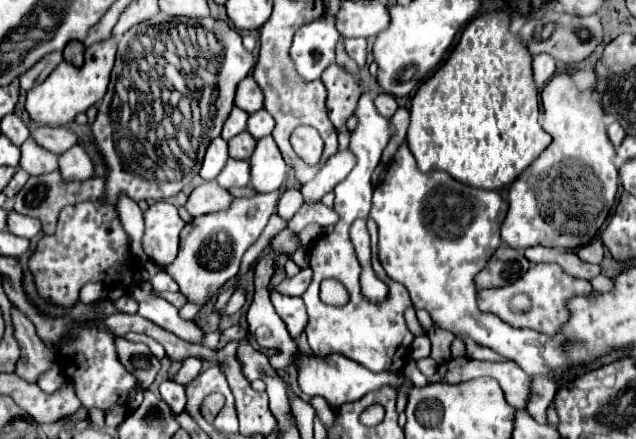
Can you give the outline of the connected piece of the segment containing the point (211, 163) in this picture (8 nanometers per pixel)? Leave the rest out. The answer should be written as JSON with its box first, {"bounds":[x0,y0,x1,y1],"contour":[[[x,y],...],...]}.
{"bounds":[201,138,229,180],"contour":[[[215,138],[209,148],[207,148],[207,154],[205,154],[205,160],[203,160],[203,168],[201,168],[201,178],[203,180],[215,180],[219,176],[219,172],[225,168],[229,160],[229,154],[227,154],[227,142],[223,138]]]}

